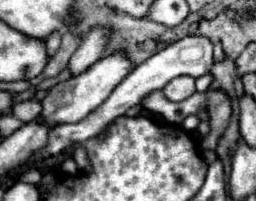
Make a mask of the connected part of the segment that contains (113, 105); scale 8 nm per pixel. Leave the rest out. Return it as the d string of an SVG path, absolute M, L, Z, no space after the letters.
M187 35L171 45L167 45L165 49L161 49L159 53L155 53L153 57L149 57L147 61L143 61L143 65L139 63L115 89L113 93L95 109L91 111L83 121L79 123L65 123L65 125L57 125L49 131L47 137L47 145L35 153L33 159L41 159L41 157L49 157L49 155L59 155L65 147L71 147L73 143L85 143L91 137L97 137L113 119L121 117L127 113L127 109L131 109L133 105L139 105L149 93L163 89L171 79L181 77L181 75L189 75L189 77L201 77L209 71L209 65L213 63L213 43L209 41L209 37L203 35Z

